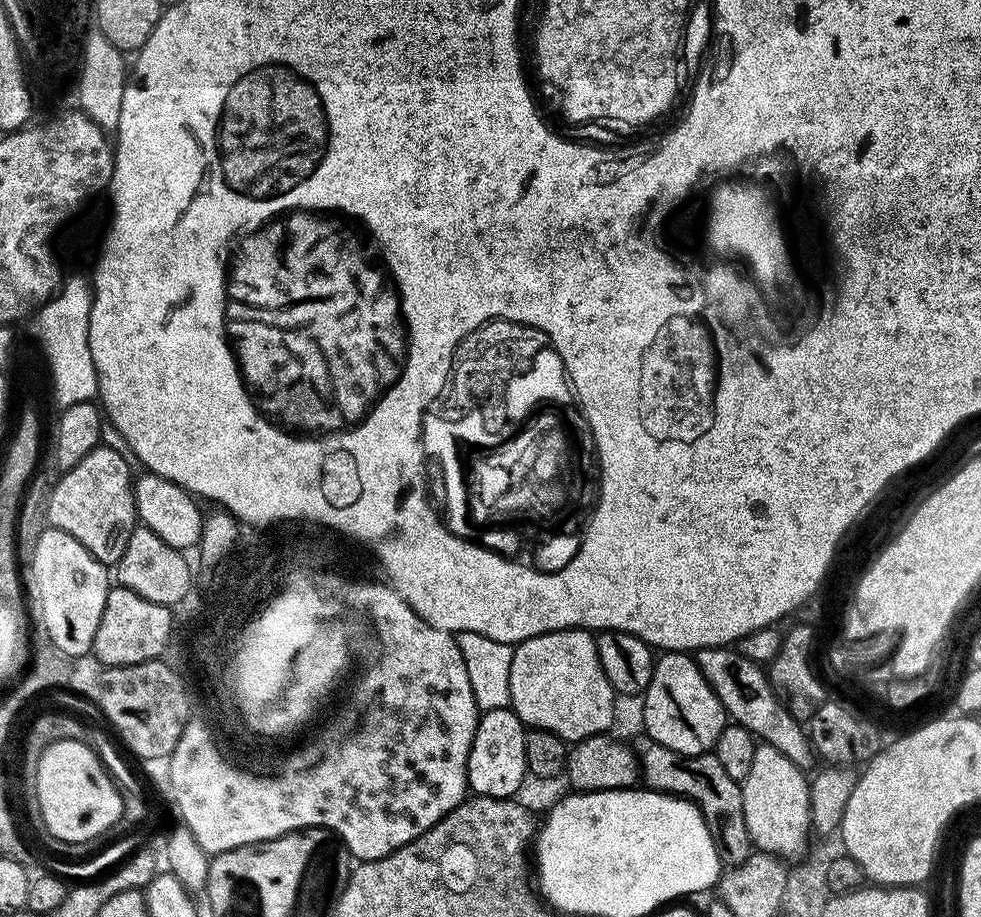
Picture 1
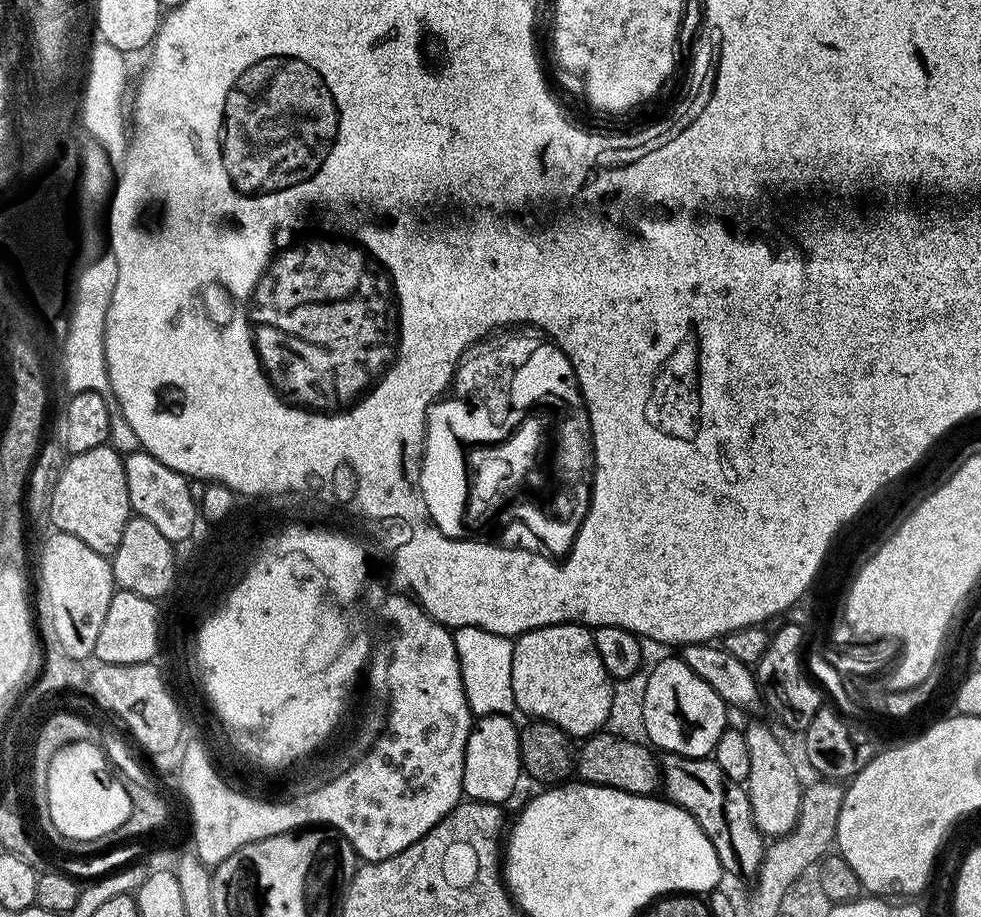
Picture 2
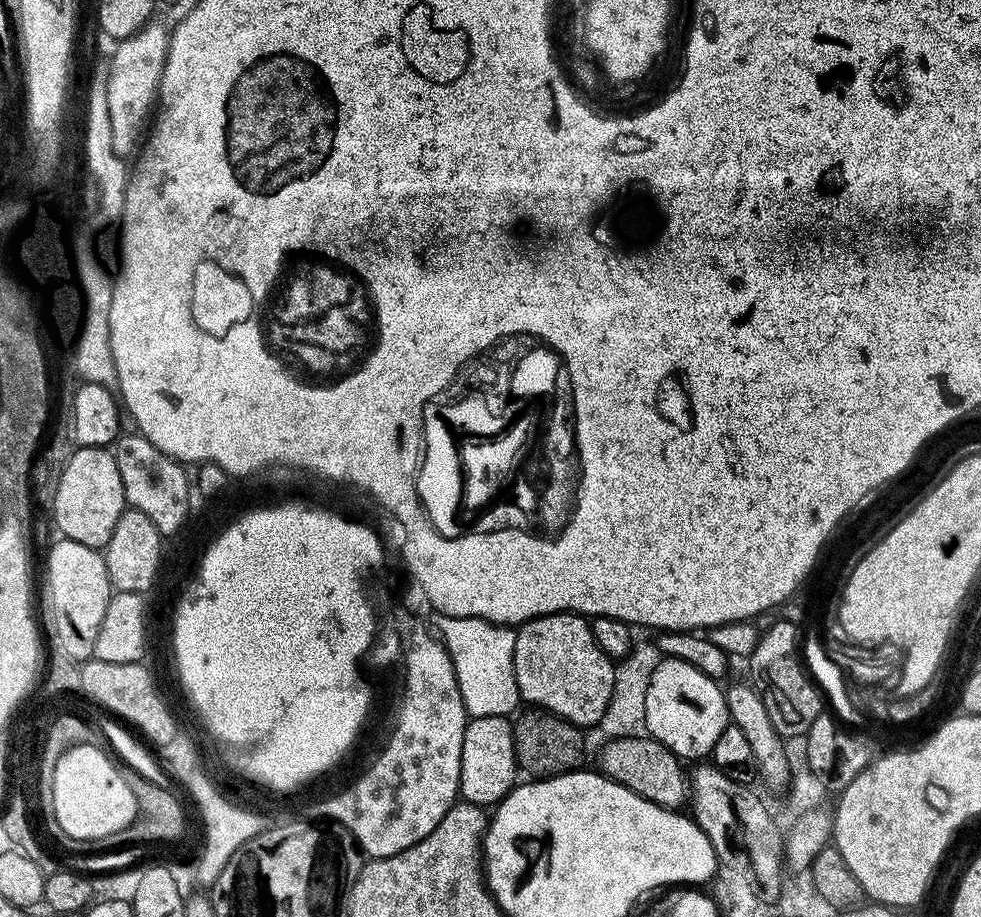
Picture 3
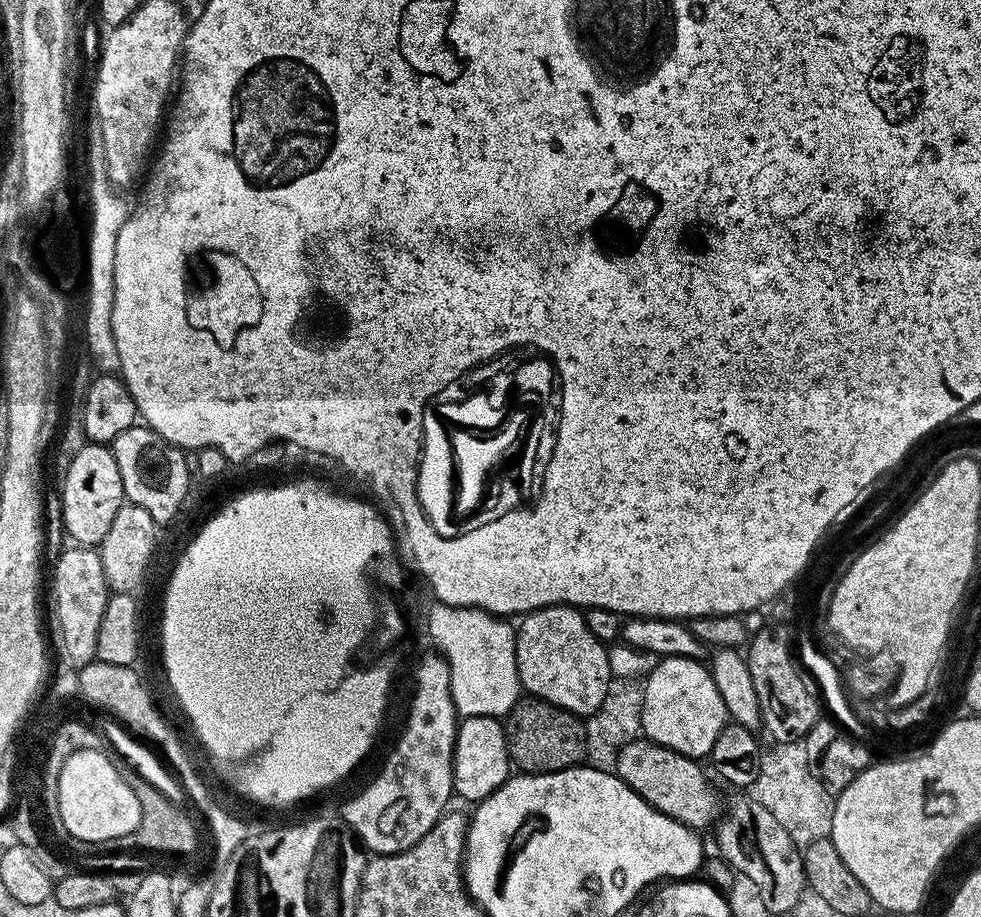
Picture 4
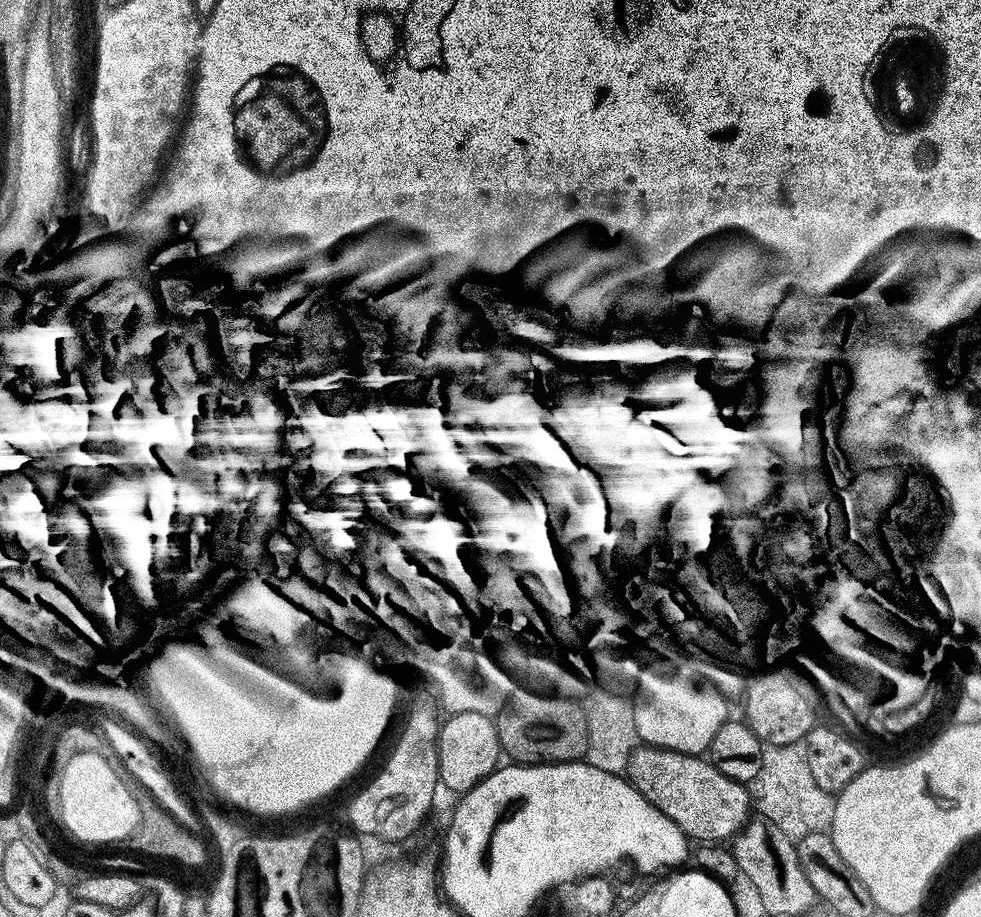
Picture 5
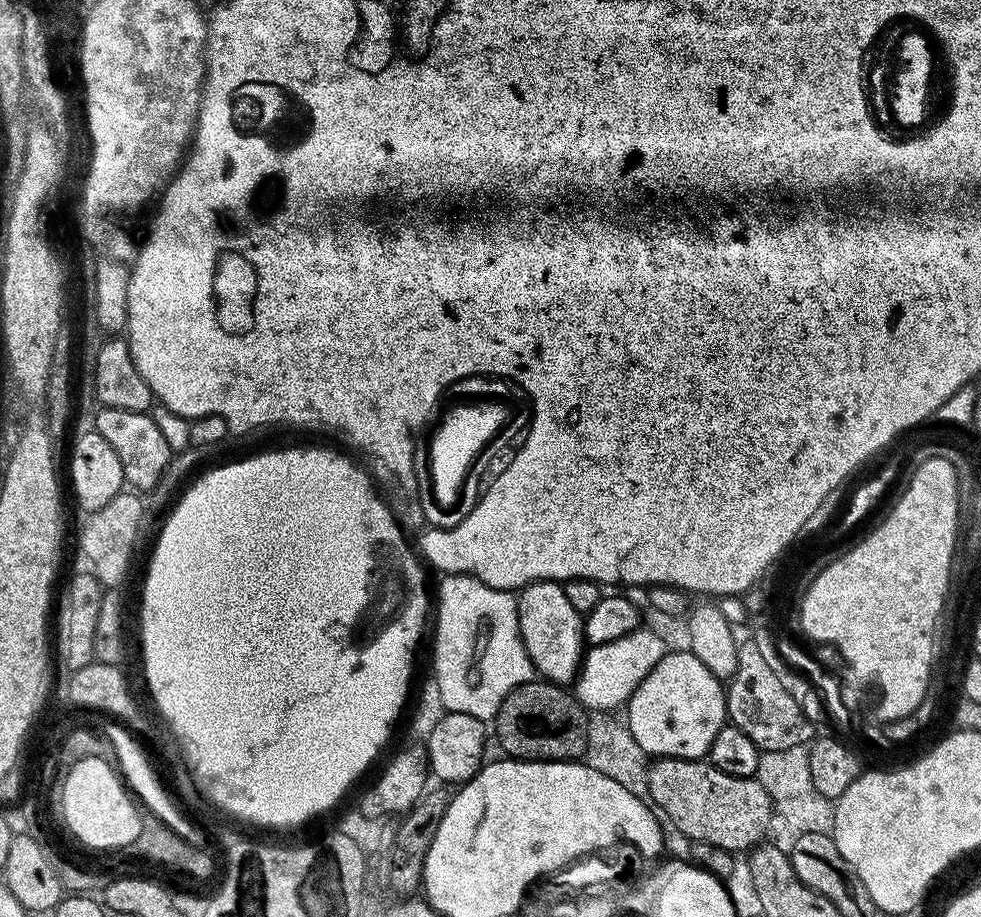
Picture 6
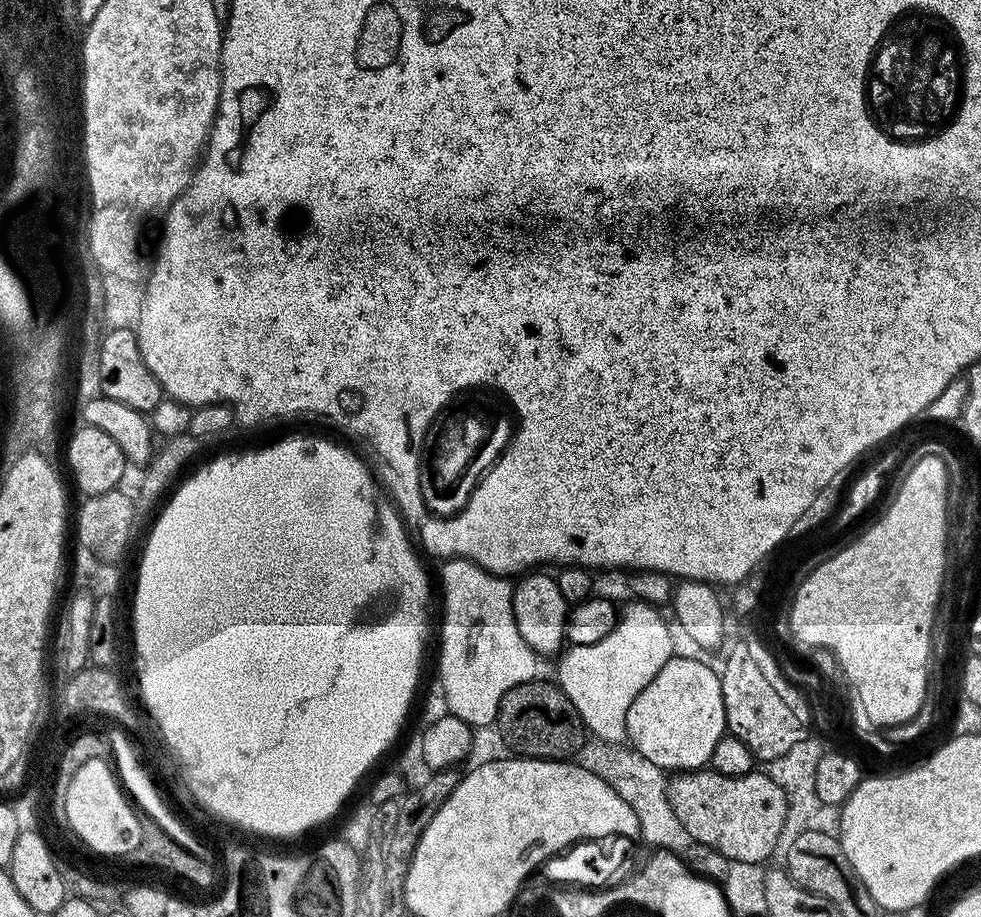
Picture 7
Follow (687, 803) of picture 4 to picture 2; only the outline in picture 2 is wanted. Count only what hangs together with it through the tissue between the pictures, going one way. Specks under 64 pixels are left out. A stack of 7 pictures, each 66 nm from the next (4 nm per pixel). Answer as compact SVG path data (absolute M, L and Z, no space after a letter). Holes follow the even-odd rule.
M601 730L587 737L581 744L584 745L581 748L579 745L574 768L578 776L580 772L579 779L583 783L622 790L635 796L653 795L661 787L660 760L647 743L618 738L607 730Z

